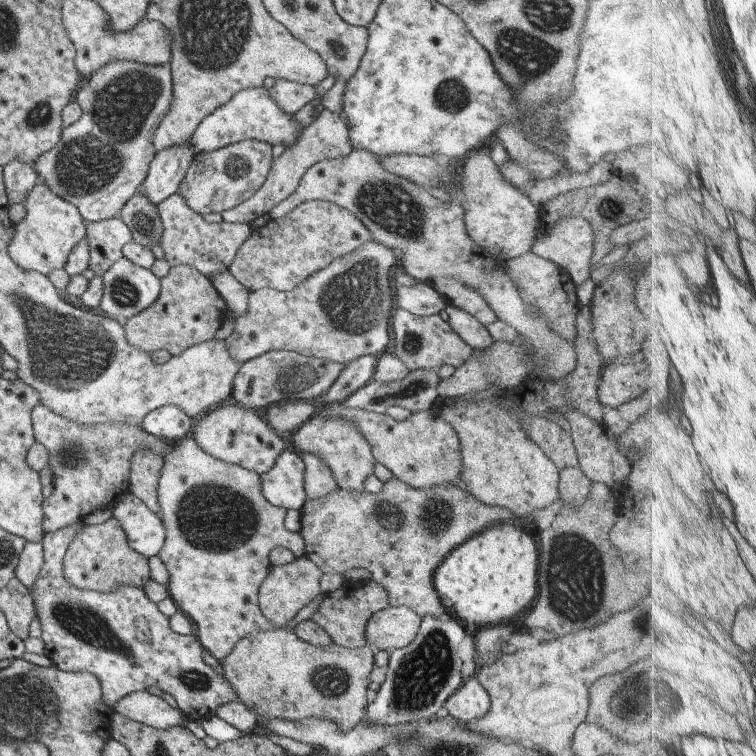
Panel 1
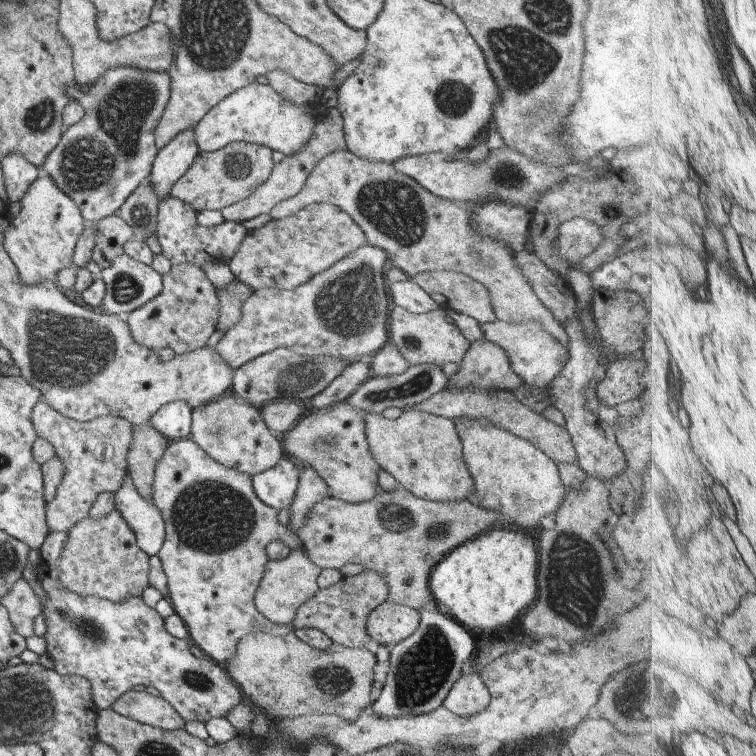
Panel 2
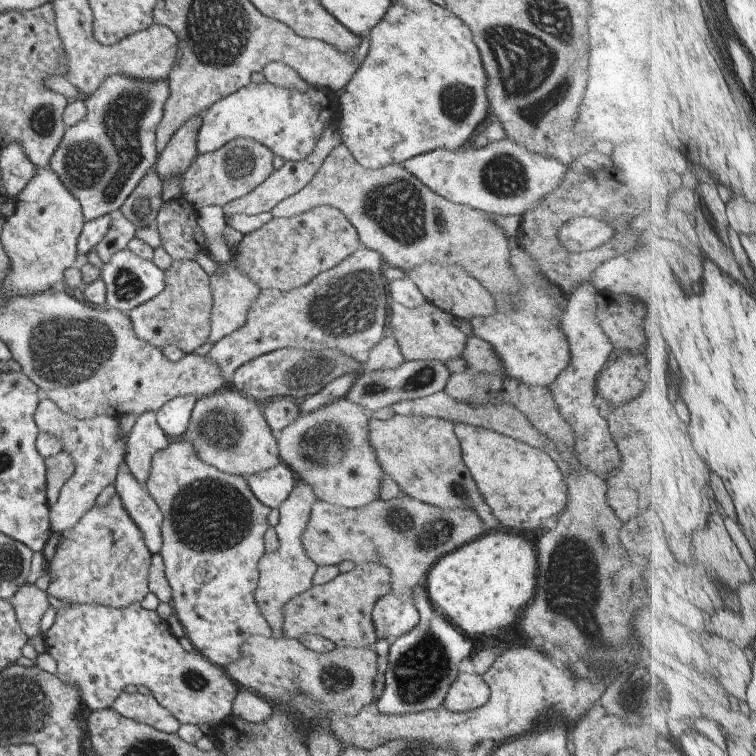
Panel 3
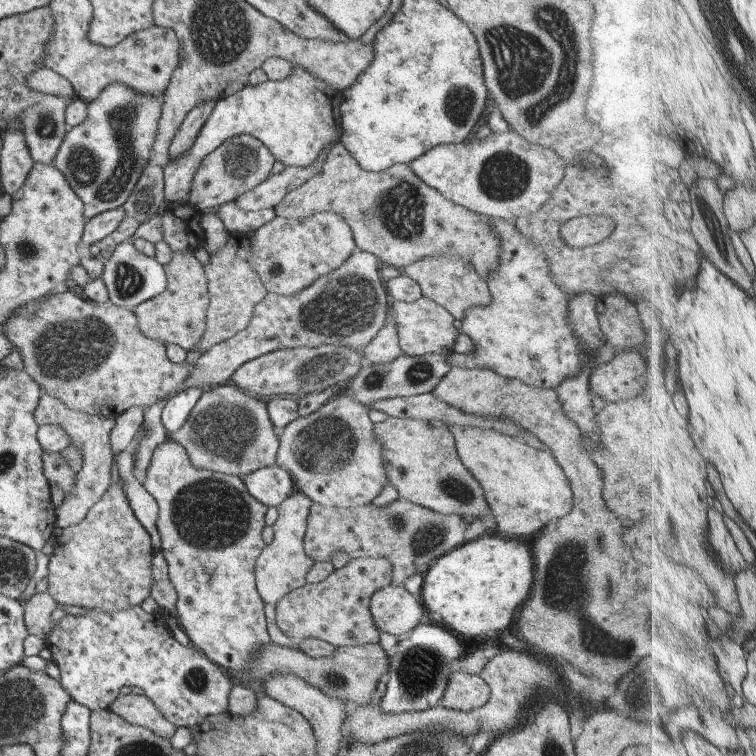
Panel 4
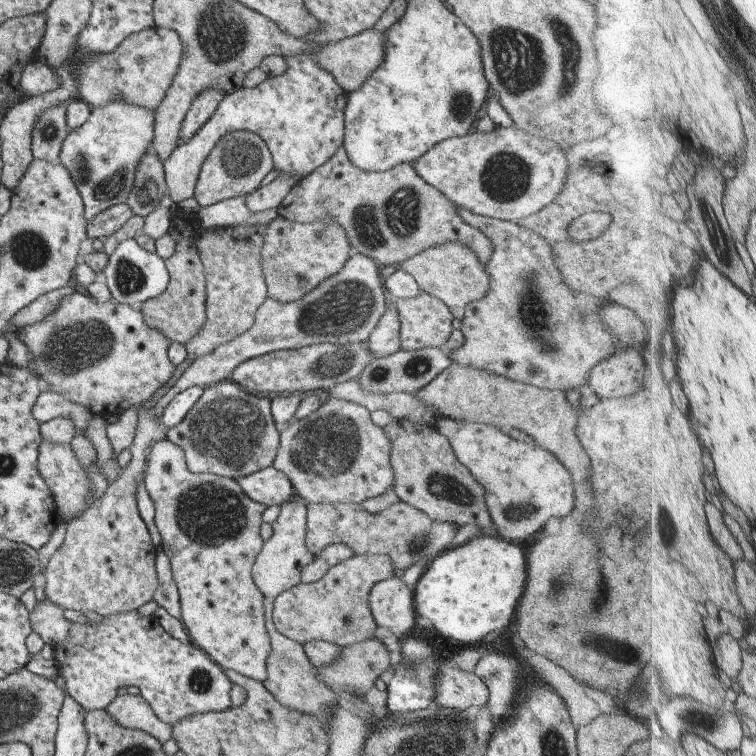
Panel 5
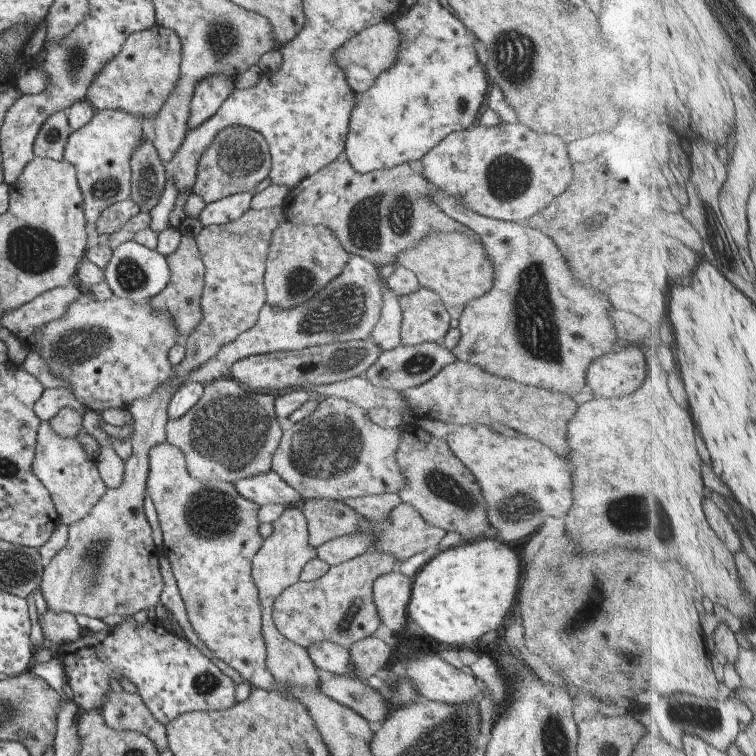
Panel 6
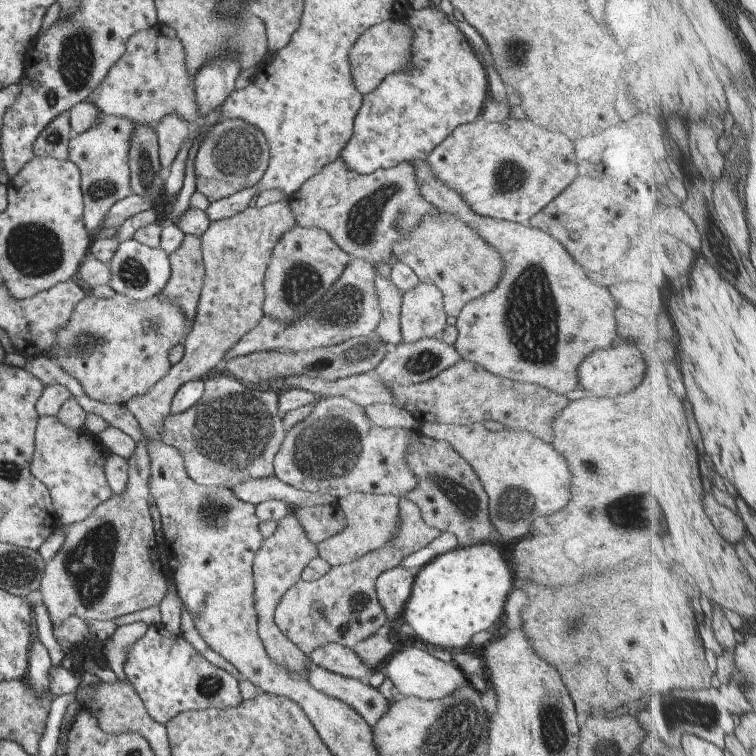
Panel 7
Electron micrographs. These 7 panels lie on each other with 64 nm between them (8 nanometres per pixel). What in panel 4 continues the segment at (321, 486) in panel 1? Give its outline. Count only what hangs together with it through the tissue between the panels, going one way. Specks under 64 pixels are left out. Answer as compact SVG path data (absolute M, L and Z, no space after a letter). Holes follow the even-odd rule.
M293 490L282 500L278 506L277 520L272 524L273 540L268 546L264 546L254 564L254 579L256 591L263 603L264 617L270 641L284 647L296 647L276 625L275 607L278 600L288 592L297 590L306 584L306 574L314 563L304 552L302 538L306 529L306 518L309 512L311 500L301 491Z

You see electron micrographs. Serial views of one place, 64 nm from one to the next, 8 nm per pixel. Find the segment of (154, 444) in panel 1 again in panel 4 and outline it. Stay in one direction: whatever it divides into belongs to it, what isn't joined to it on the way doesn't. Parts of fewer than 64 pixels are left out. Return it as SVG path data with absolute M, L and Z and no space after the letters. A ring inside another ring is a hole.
M41 392L34 410L34 421L41 425L58 425L69 436L69 443L73 443L81 454L81 468L75 473L72 489L63 495L59 506L54 508L54 526L62 529L77 524L92 504L95 504L110 486L109 472L116 463L110 447L109 433L114 427L114 417L110 415L88 415L68 409L60 400Z

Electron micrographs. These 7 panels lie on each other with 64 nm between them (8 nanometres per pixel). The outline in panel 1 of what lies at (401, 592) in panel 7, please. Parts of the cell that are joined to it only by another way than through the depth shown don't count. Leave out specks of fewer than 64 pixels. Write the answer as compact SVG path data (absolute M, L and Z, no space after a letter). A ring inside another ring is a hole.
M387 606L374 612L364 626L366 644L387 653L404 647L416 635L420 619L407 607Z

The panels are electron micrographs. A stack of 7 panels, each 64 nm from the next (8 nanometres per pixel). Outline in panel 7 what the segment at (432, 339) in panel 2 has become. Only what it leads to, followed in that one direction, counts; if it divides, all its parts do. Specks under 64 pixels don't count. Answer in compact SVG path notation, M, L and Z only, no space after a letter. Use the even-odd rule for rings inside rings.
M417 283L411 290L402 293L400 302L400 335L404 343L412 343L419 339L439 338L446 326L442 294L438 288L429 283Z

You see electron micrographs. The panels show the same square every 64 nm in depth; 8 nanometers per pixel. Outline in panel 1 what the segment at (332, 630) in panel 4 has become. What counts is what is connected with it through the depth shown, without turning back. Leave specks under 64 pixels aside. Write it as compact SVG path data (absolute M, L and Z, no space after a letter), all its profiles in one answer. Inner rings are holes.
M372 580L353 584L346 582L334 592L323 594L319 608L310 619L327 633L333 644L339 645L341 648L354 649L366 644L364 626L367 619L374 612L387 606L389 604L386 592L382 586L375 584Z

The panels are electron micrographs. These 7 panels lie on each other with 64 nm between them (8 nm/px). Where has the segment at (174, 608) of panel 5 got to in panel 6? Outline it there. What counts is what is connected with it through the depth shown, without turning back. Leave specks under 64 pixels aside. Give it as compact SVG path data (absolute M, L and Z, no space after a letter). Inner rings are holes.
M160 552L158 555L158 569L162 578L162 589L159 593L158 602L160 602L165 609L170 611L172 618L181 627L181 630L183 630L183 638L189 641L196 649L199 649L213 664L215 664L215 666L217 666L217 668L225 669L227 676L235 684L241 682L240 674L231 669L227 669L227 664L213 657L211 651L207 650L207 647L195 636L187 620L183 601L179 596L168 558L163 552Z

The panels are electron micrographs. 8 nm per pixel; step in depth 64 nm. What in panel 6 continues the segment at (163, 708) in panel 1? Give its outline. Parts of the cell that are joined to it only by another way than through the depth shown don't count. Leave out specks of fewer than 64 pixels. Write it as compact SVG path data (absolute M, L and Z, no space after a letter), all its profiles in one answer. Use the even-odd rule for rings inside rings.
M109 690L99 710L109 728L140 732L153 742L158 752L168 746L166 725L155 720L138 693L116 693Z

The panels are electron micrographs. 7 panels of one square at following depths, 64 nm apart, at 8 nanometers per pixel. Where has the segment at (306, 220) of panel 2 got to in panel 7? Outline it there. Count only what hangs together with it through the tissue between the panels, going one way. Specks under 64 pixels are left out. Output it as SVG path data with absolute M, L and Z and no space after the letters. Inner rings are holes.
M293 225L276 240L264 272L264 299L262 312L279 319L298 319L325 294L325 291L339 278L347 257L338 244L322 228L305 228Z

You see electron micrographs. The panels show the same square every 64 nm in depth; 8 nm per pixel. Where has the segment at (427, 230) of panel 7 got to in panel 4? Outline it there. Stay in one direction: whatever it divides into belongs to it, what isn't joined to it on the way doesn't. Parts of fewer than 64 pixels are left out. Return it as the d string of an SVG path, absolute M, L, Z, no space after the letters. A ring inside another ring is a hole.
M423 257L401 270L417 283L423 297L442 306L454 319L463 320L471 307L486 307L491 300L488 285L466 259L460 257Z

